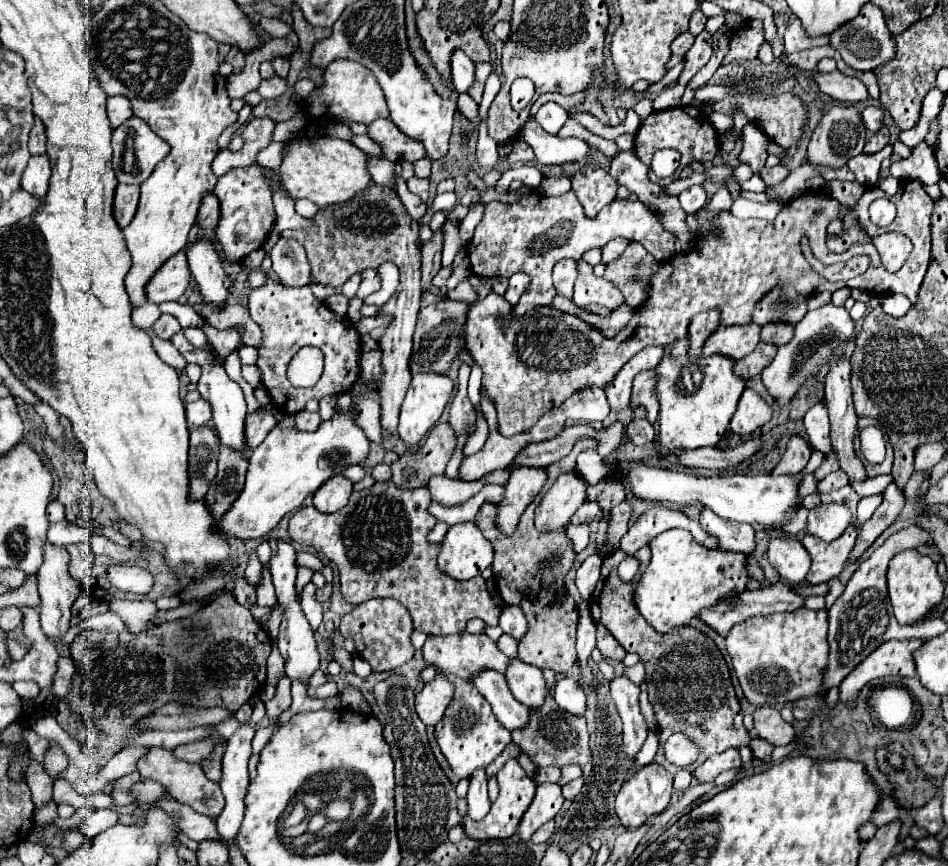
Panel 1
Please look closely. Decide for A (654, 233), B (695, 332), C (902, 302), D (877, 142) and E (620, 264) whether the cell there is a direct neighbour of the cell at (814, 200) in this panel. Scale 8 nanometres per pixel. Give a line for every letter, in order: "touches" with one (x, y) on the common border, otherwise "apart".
A: touches (527, 312)
B: touches (700, 313)
C: touches (899, 293)
D: apart
E: touches (648, 285)

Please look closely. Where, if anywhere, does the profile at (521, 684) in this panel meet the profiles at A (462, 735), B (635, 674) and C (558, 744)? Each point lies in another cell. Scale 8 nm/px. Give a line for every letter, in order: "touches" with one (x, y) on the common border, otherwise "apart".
A: apart
B: apart
C: touches (541, 704)

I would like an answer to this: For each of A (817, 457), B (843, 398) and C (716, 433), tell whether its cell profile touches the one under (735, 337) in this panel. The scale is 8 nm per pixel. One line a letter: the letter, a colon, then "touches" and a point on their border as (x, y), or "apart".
A: apart
B: apart
C: touches (722, 356)

